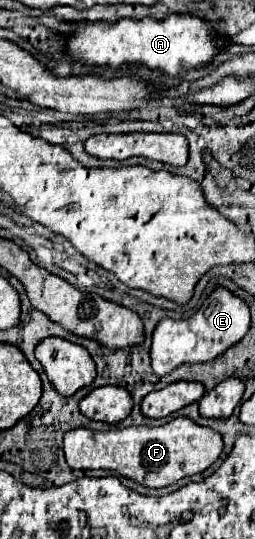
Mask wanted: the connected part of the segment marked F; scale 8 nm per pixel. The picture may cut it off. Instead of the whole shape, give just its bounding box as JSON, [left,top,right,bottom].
[64,417,222,487]

